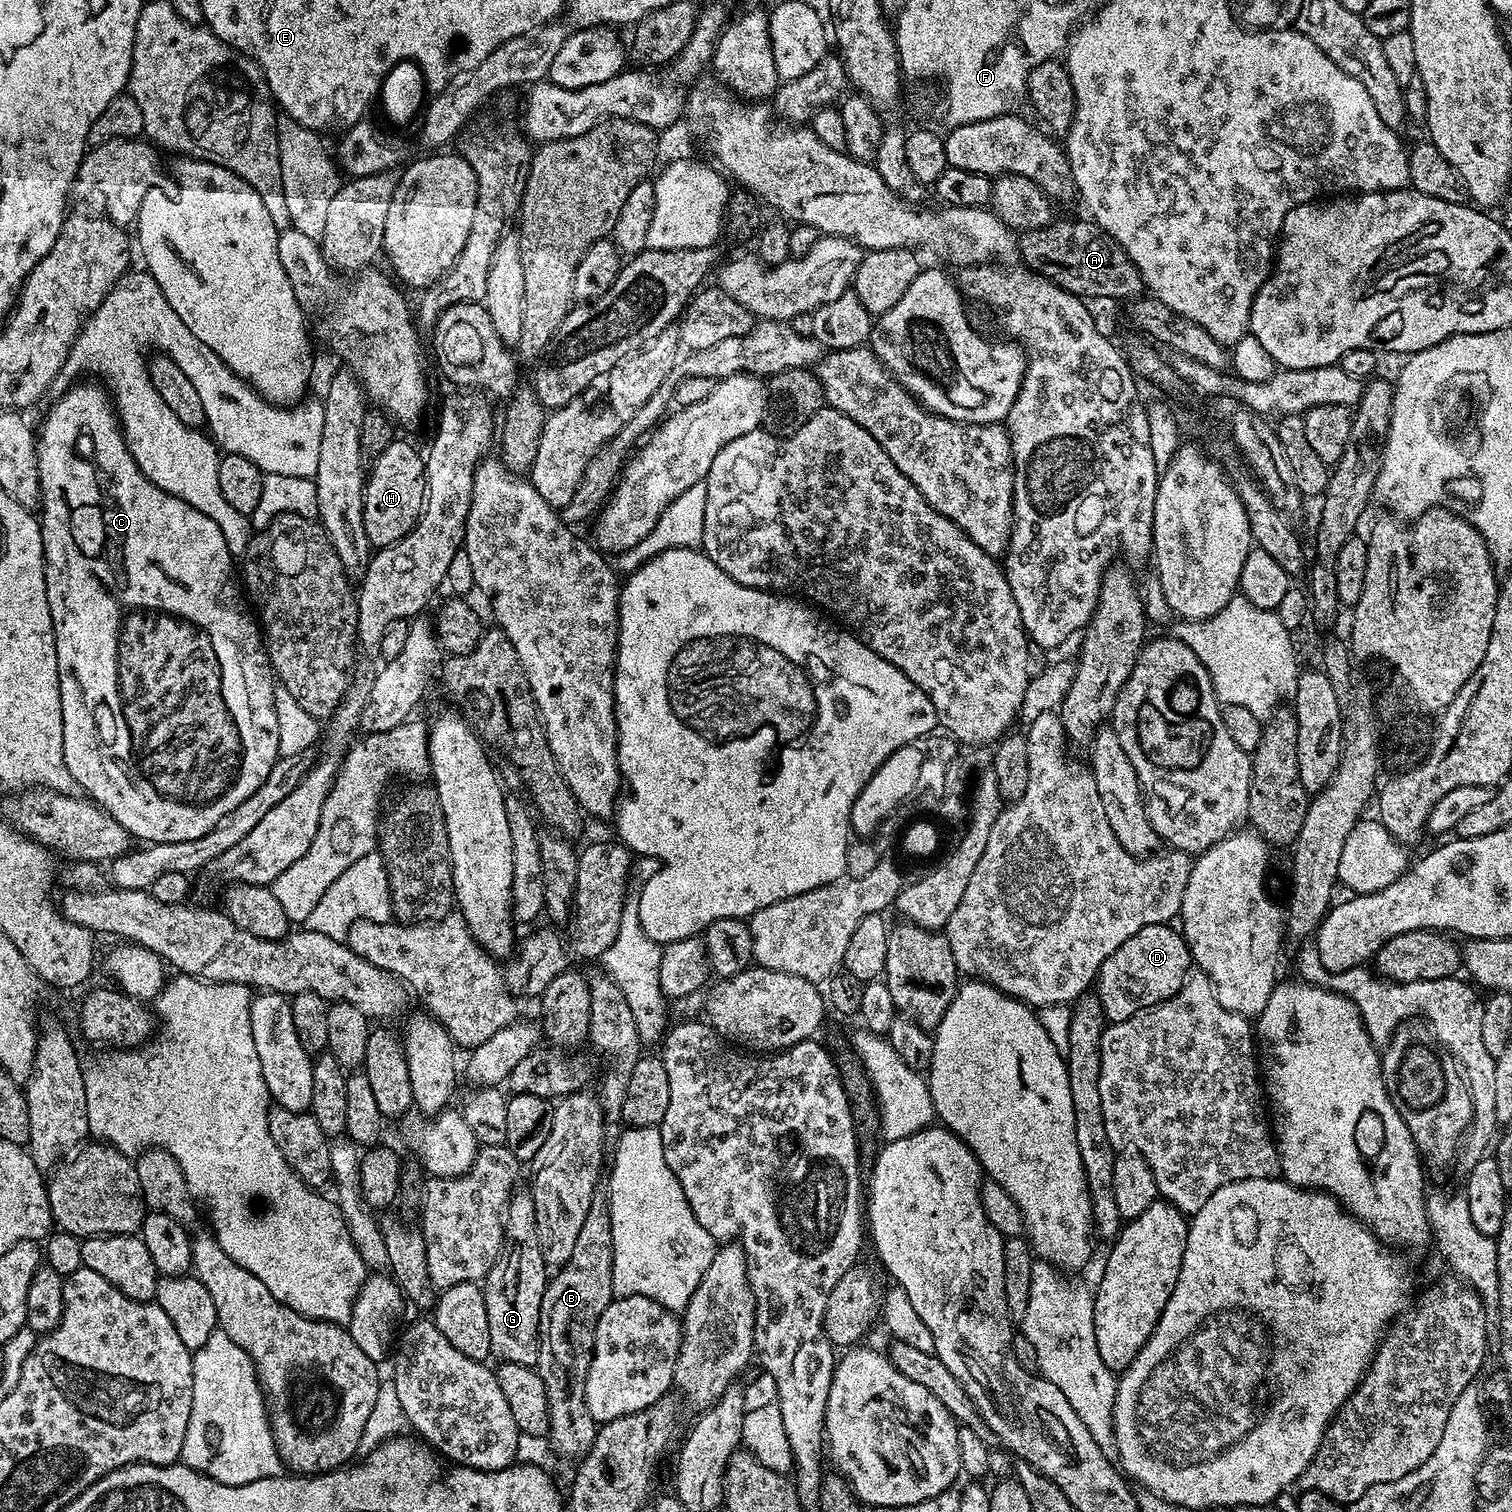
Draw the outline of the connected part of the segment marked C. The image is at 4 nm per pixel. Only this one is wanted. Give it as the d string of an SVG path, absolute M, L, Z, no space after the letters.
M84 382L73 383L69 387L73 388L65 396L57 398L56 405L49 410L48 417L44 420L44 425L38 428L38 439L36 442L36 461L38 462L38 474L40 475L40 502L38 508L39 511L44 511L42 514L39 513L38 519L40 521L42 542L44 543L46 602L50 602L50 618L52 619L54 634L56 635L58 682L60 683L60 697L62 698L62 746L64 747L64 761L70 770L70 774L76 779L76 788L87 799L106 809L128 831L129 837L136 839L137 836L140 842L147 842L148 844L190 842L190 838L202 838L202 834L206 834L211 828L216 826L218 818L223 818L226 814L230 814L230 810L234 810L234 806L240 805L241 802L246 802L246 798L250 798L250 794L254 794L254 790L258 790L258 786L262 786L262 782L266 782L266 774L270 774L274 762L280 756L280 751L278 750L278 714L274 714L274 694L276 693L277 685L274 683L272 665L269 664L268 653L265 651L262 629L257 617L253 613L252 616L248 613L249 605L246 603L245 597L242 595L241 585L238 583L238 568L237 565L236 568L232 565L234 557L232 551L226 546L226 538L222 538L222 530L218 530L218 526L214 526L214 522L210 522L210 518L206 518L206 514L194 510L194 506L182 502L182 498L174 498L174 494L166 494L166 490L154 486L154 482L150 482L146 478L146 474L142 474L138 470L138 462L134 462L134 458L126 446L124 433L107 391L99 383L96 383L97 385L80 383Z

